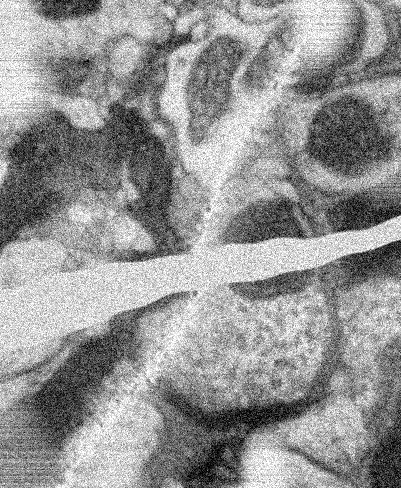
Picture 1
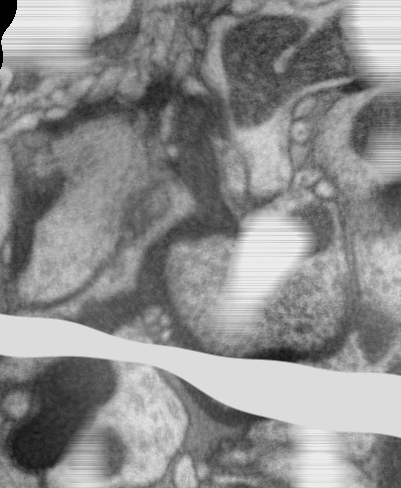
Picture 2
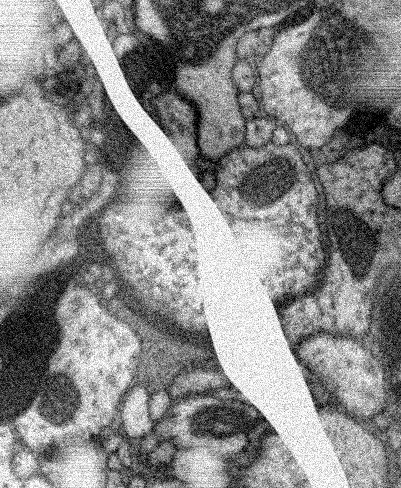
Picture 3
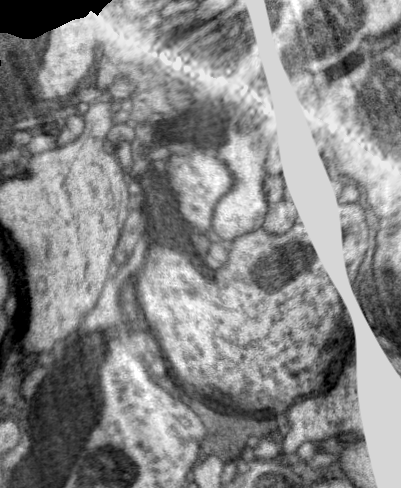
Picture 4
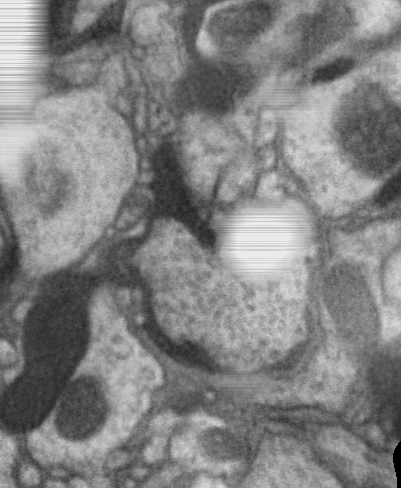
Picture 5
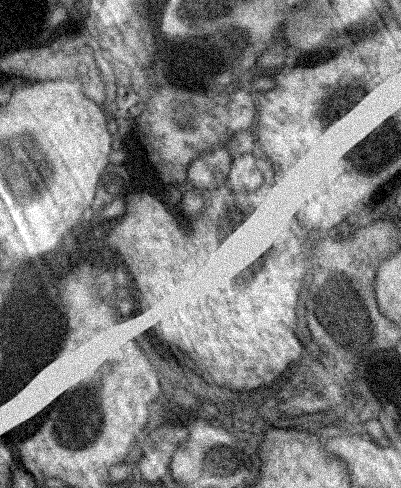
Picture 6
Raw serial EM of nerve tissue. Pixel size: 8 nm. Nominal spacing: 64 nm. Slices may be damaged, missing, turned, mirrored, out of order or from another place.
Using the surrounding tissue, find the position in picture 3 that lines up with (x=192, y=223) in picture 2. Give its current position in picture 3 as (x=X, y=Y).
(x=123, y=197)

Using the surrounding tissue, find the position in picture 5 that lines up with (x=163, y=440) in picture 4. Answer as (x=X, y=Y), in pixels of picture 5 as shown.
(x=126, y=386)

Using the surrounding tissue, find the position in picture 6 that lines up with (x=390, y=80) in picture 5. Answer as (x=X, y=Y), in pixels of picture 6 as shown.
(x=373, y=72)

